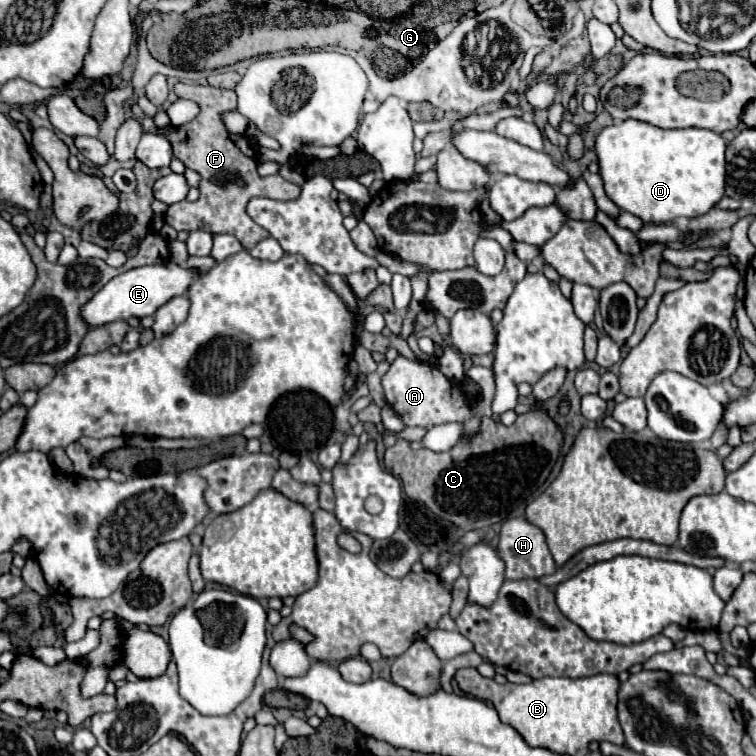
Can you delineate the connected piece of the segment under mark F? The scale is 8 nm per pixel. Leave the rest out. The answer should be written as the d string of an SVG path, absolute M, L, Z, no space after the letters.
M177 83L175 93L183 99L193 99L199 103L201 113L197 119L183 127L173 127L169 125L165 129L167 139L173 145L173 153L179 161L185 163L185 167L195 169L201 175L201 197L199 201L179 201L167 207L165 211L165 223L175 227L177 231L207 231L207 233L229 233L239 239L245 251L251 251L261 239L267 239L269 233L253 223L253 219L247 215L247 203L253 197L267 197L267 199L277 199L277 201L293 201L299 197L299 187L293 183L287 183L281 175L269 175L269 177L259 177L257 173L257 157L255 151L243 143L239 147L229 131L225 129L221 121L221 113L227 109L237 107L237 97L235 91L231 89L217 89L209 85L187 85L187 83Z

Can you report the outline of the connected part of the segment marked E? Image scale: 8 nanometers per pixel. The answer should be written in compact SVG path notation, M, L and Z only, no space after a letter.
M175 263L135 267L127 273L113 277L103 289L99 289L95 293L95 297L91 297L91 301L87 301L87 305L83 305L81 317L89 329L95 329L95 327L101 327L101 325L113 323L113 321L123 321L129 317L141 319L141 317L153 315L169 299L183 295L189 289L193 279L195 279L195 271L185 269L181 265L175 265Z

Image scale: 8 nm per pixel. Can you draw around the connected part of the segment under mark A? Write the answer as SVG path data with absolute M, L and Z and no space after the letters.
M399 355L391 363L389 371L383 375L381 383L383 383L389 407L397 415L401 415L405 425L431 429L435 425L461 421L461 423L467 423L467 433L475 433L479 429L477 419L471 419L471 407L467 405L461 389L457 385L451 385L451 381L433 363L409 361Z

